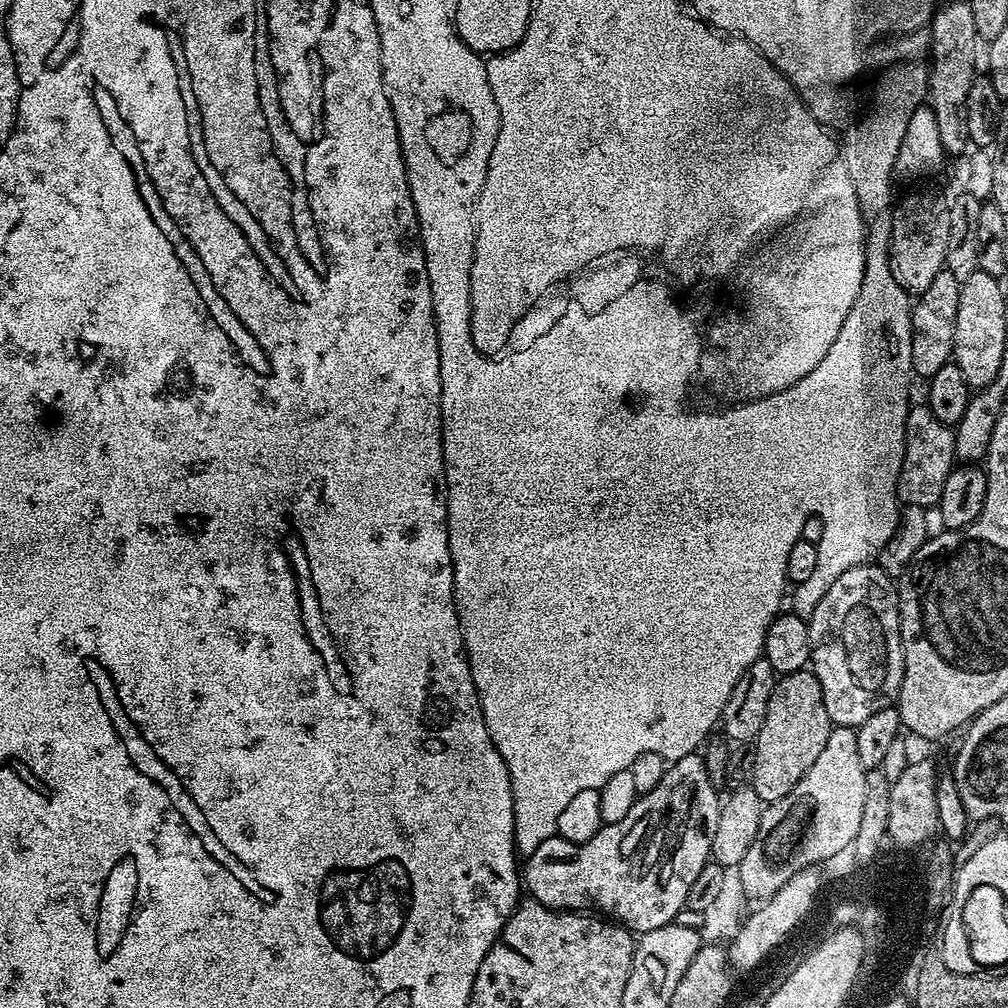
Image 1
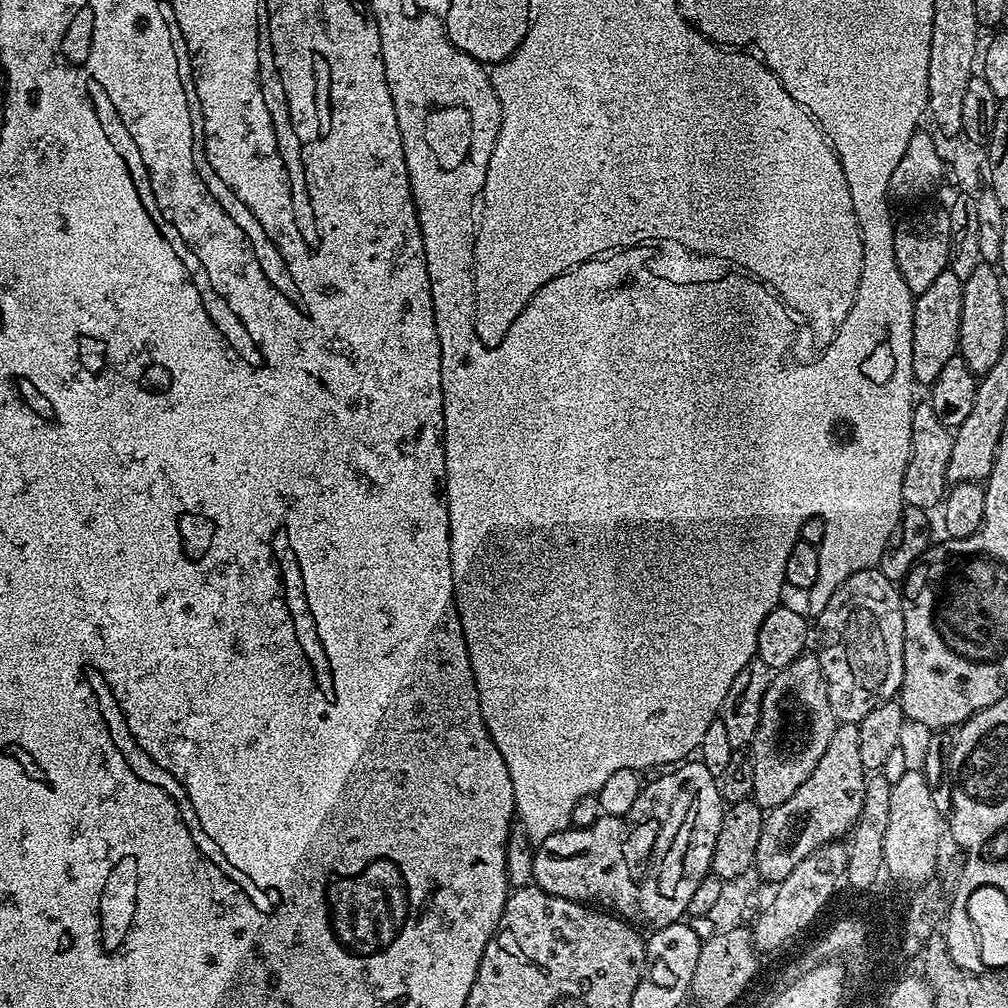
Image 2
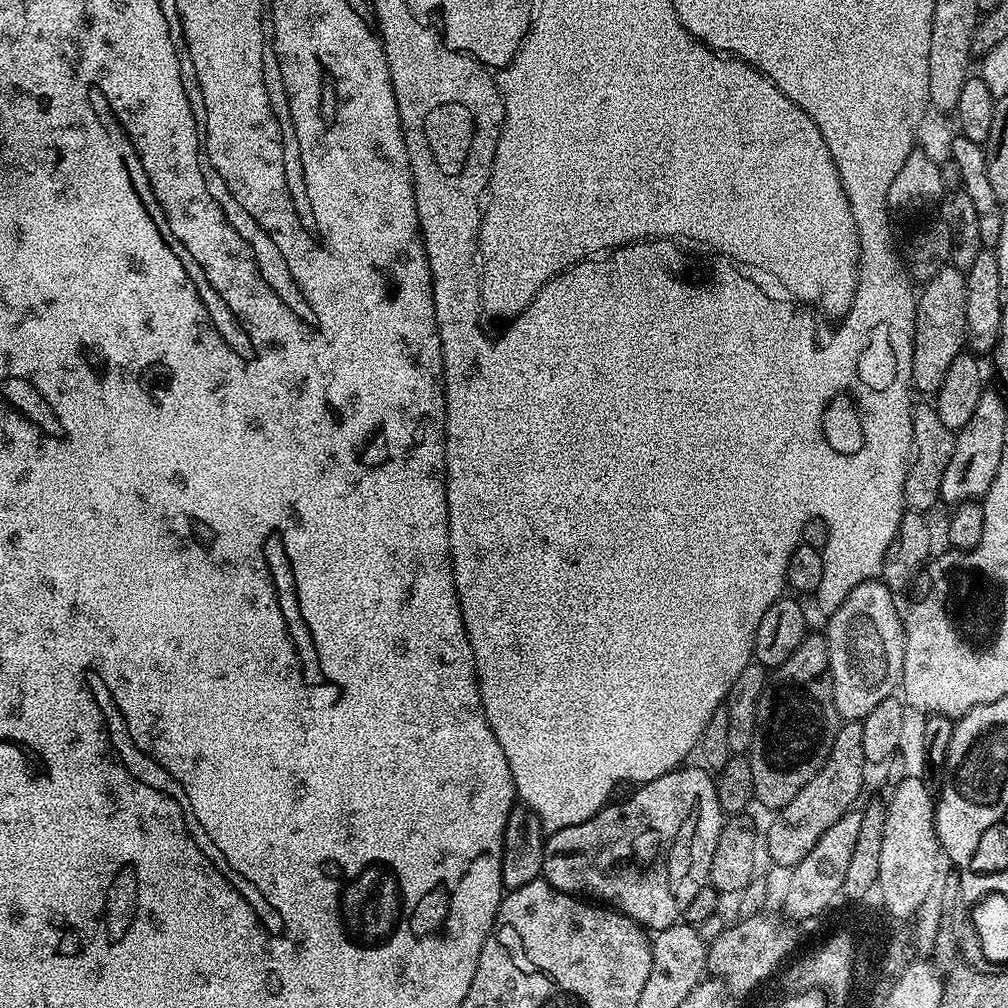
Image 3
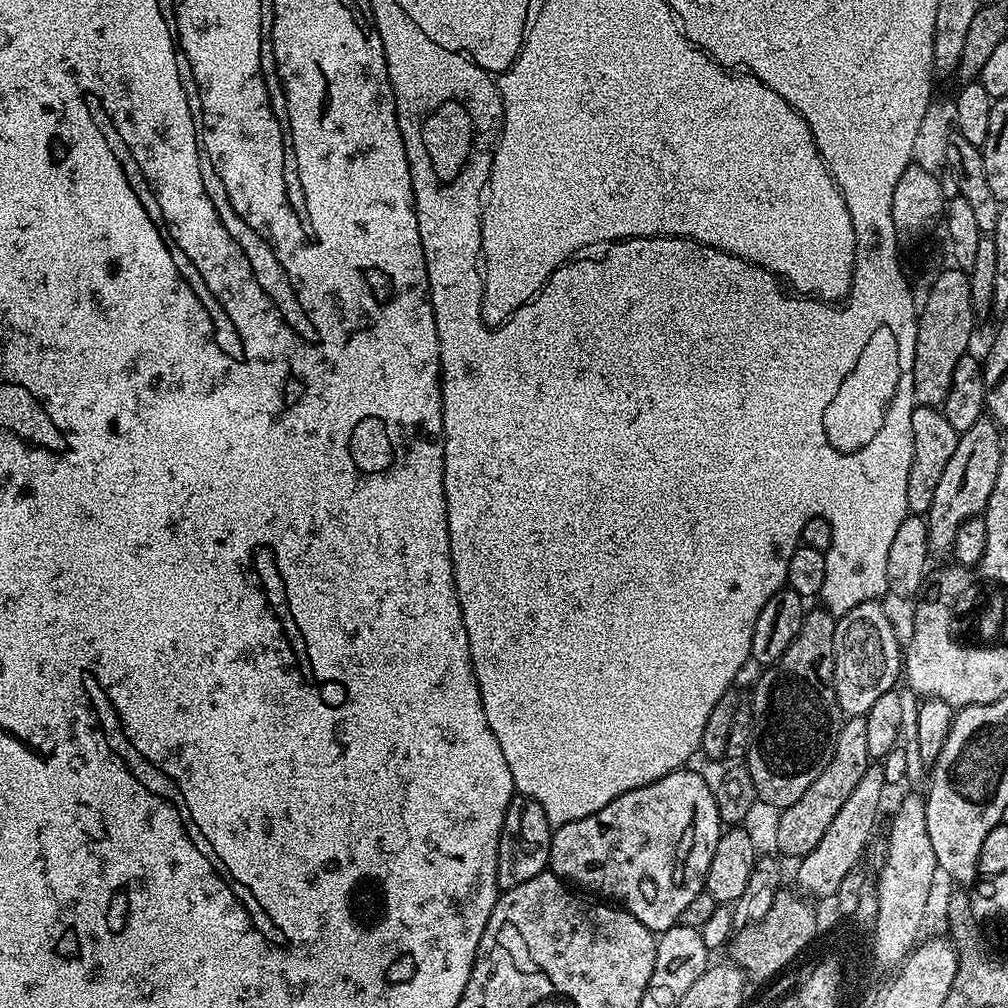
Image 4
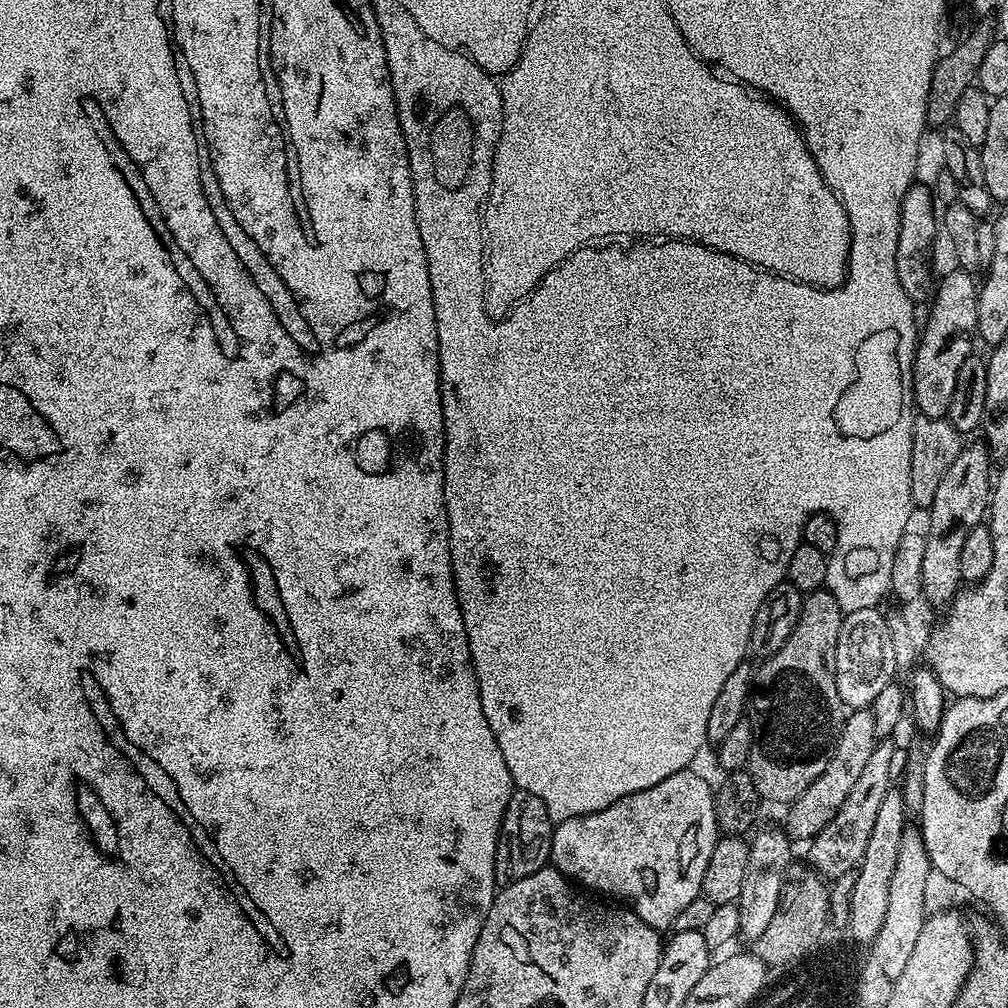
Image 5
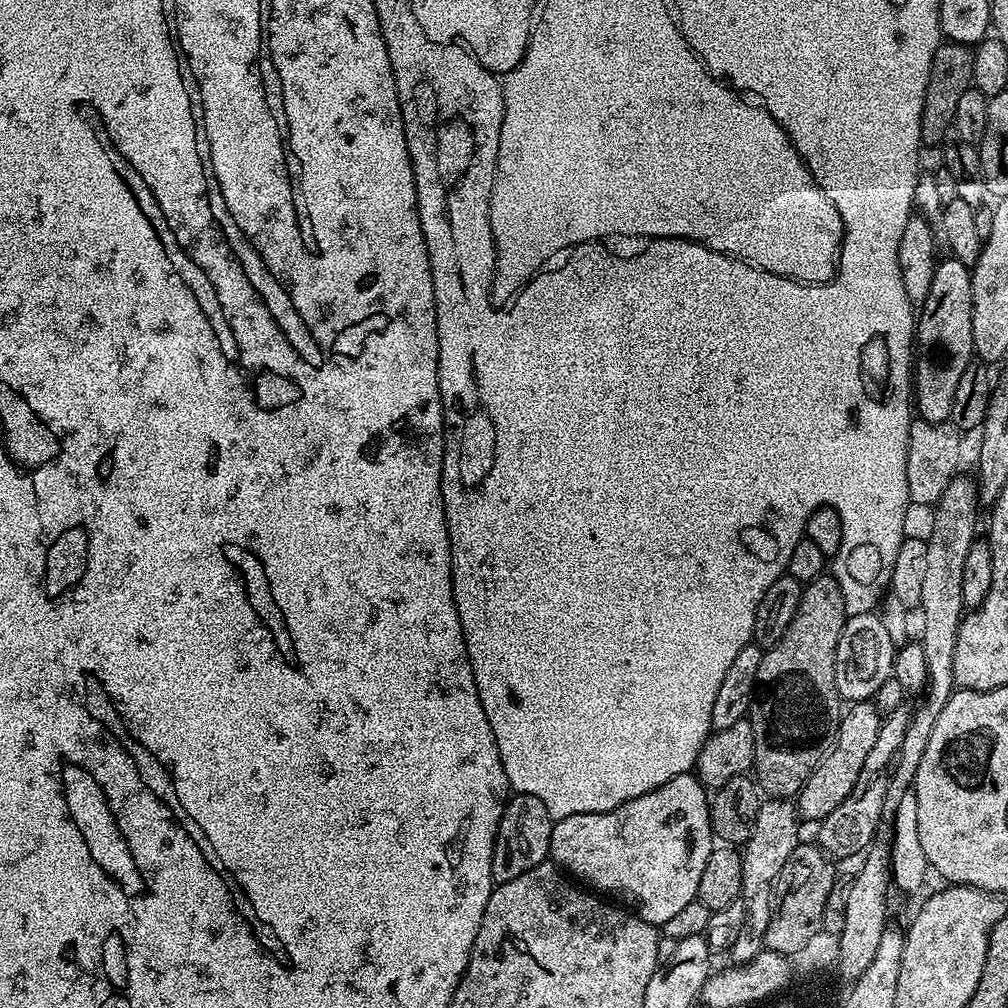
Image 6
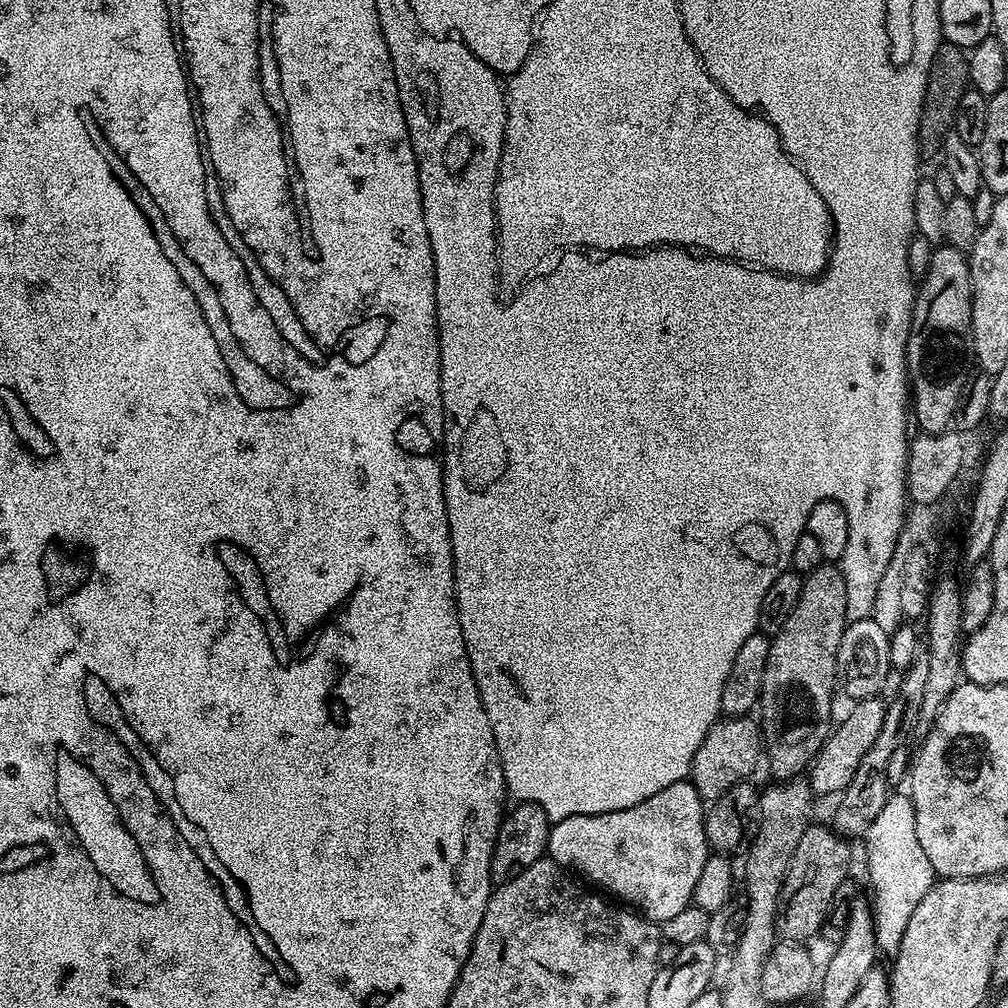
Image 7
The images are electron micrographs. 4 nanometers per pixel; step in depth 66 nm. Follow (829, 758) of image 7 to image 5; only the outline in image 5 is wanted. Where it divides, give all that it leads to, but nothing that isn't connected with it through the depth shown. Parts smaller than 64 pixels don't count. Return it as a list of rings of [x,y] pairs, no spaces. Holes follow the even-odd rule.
[[[857,708],[849,711],[844,717],[844,725],[836,739],[832,757],[826,762],[826,770],[806,786],[806,790],[797,800],[792,801],[788,812],[788,825],[786,831],[793,841],[811,841],[819,834],[824,826],[838,812],[842,802],[849,797],[850,790],[857,784],[869,761],[870,754],[874,753],[878,745],[878,737],[874,730],[874,714],[868,708]]]

